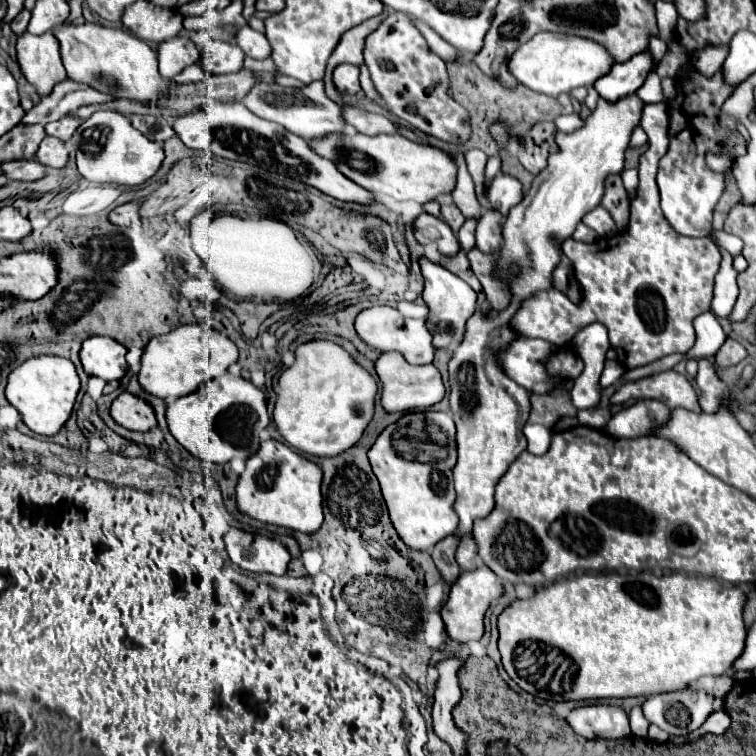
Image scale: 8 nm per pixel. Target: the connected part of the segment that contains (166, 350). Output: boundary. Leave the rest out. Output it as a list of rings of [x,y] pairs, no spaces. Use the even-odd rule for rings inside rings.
[[[199,322],[185,324],[171,330],[165,336],[151,338],[141,358],[139,384],[153,396],[181,398],[189,392],[195,392],[199,382],[225,374],[227,368],[233,362],[237,362],[237,358],[239,358],[239,350],[229,340],[227,334]]]

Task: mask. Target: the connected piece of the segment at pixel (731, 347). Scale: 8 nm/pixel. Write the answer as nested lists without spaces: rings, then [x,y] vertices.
[[[727,338],[725,344],[717,350],[717,354],[715,354],[715,362],[717,362],[719,368],[729,368],[729,366],[739,364],[745,356],[747,356],[745,348],[743,348],[737,340]]]

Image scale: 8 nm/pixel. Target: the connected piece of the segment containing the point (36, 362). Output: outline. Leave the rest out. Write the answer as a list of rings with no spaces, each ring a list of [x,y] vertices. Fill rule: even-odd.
[[[39,356],[23,362],[23,366],[15,368],[9,374],[9,382],[5,388],[7,400],[19,410],[23,422],[35,432],[43,436],[53,436],[59,428],[69,420],[75,398],[79,392],[79,376],[71,360],[61,356]]]

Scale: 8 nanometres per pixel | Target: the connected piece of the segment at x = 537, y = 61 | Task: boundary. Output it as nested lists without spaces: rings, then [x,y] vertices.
[[[539,32],[515,50],[507,62],[507,68],[525,88],[545,96],[559,96],[563,92],[571,92],[577,86],[591,86],[595,78],[607,74],[611,64],[611,56],[603,50],[603,46],[591,40],[571,34]]]

